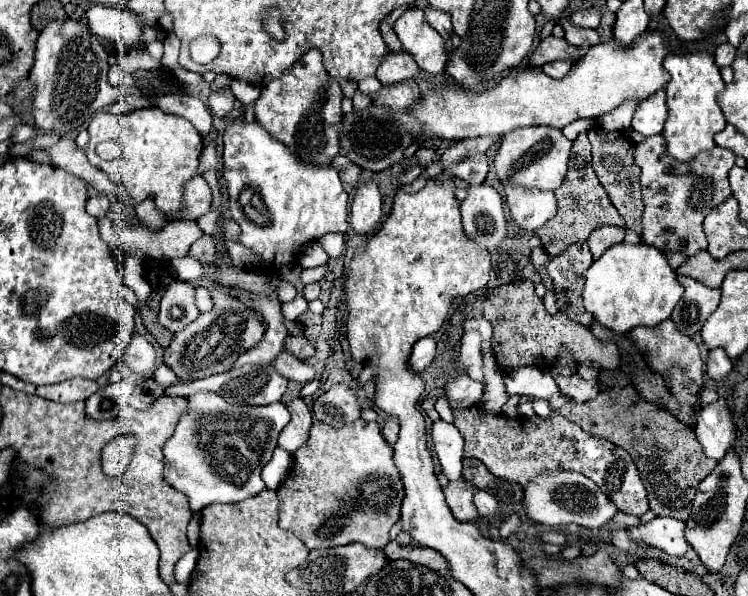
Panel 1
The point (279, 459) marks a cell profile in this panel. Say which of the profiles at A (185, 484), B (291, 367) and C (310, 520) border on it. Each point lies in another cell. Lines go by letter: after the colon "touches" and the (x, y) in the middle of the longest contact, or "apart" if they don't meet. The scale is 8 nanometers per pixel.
A: touches (264, 465)
B: apart
C: touches (288, 473)

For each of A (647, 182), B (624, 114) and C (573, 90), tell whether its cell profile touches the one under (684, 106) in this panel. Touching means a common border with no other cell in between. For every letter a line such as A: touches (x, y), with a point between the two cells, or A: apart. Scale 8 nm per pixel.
A: touches (679, 160)
B: apart
C: touches (666, 69)

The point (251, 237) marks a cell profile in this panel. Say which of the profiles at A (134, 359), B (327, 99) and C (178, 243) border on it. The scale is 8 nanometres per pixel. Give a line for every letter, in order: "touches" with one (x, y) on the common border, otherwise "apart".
A: apart
B: touches (288, 147)
C: apart

